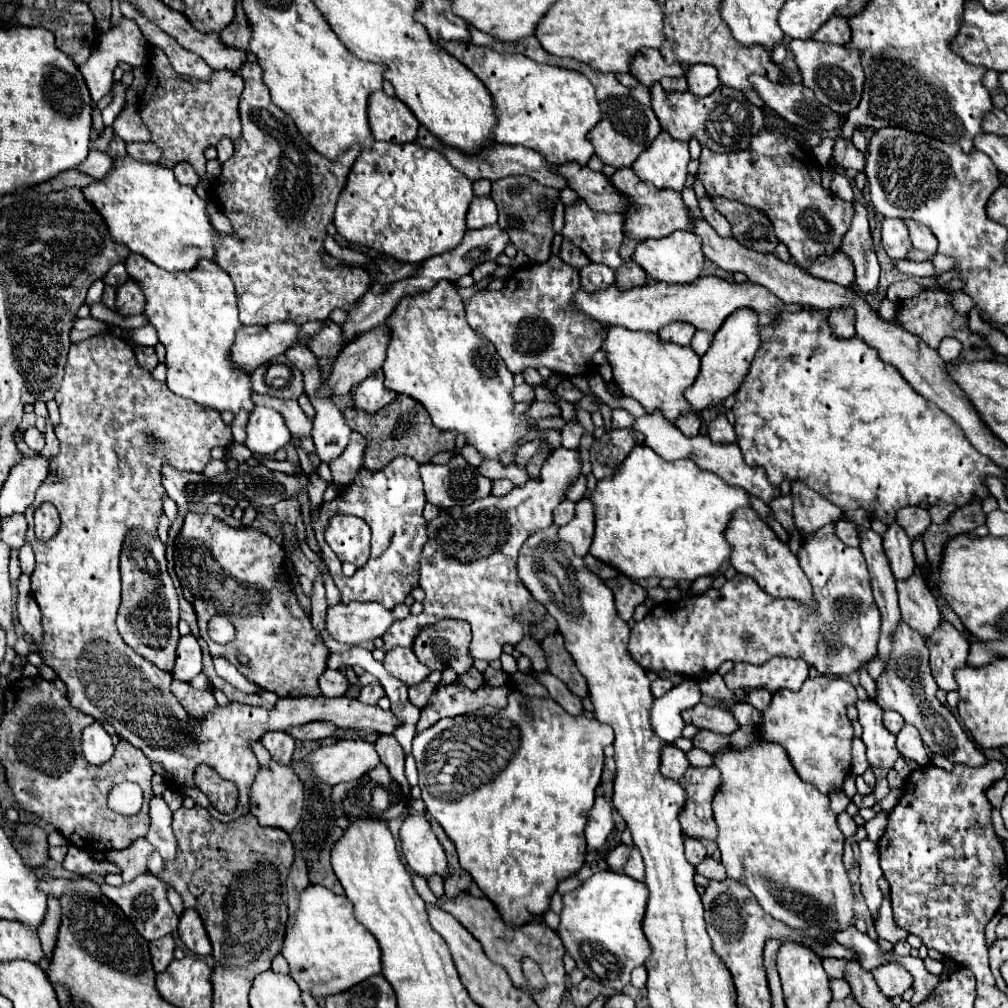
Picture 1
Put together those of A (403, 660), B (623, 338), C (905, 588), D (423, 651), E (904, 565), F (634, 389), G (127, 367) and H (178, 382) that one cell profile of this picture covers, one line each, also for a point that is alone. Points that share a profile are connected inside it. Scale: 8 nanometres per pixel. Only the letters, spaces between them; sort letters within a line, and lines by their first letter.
A
B F
C
D
E
G
H

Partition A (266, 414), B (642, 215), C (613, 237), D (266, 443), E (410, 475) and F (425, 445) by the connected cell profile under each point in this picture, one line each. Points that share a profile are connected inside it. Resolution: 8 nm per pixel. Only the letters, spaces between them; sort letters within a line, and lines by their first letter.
A D
B
C
E
F

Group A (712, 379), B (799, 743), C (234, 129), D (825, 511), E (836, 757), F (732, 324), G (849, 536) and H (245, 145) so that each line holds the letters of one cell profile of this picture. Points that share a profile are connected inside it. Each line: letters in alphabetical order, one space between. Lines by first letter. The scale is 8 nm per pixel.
A F
B E
C
D
G
H

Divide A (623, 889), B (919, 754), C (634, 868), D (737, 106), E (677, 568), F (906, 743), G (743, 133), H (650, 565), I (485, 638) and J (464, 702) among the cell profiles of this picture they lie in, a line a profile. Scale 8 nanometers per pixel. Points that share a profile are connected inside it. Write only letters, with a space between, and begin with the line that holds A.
A
B F
C
D G
E H
I
J

